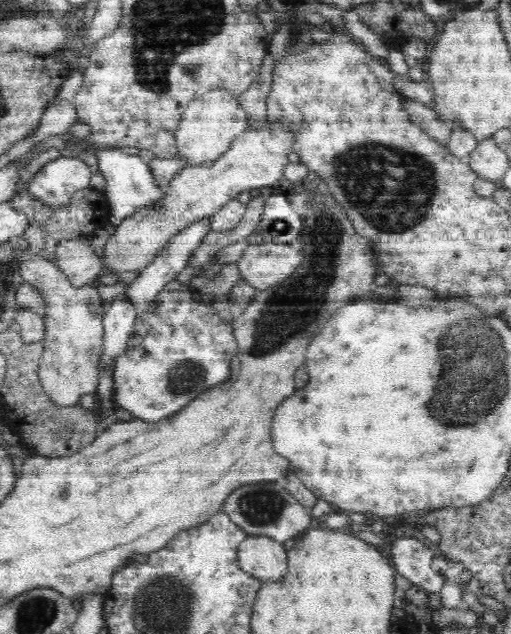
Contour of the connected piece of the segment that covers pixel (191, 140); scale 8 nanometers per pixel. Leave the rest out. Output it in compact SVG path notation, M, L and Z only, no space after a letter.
M212 89L200 97L190 101L176 133L177 152L175 157L185 159L187 165L202 165L206 161L216 161L222 153L230 149L232 141L235 141L243 133L248 125L248 113L241 108L241 100L232 90Z

